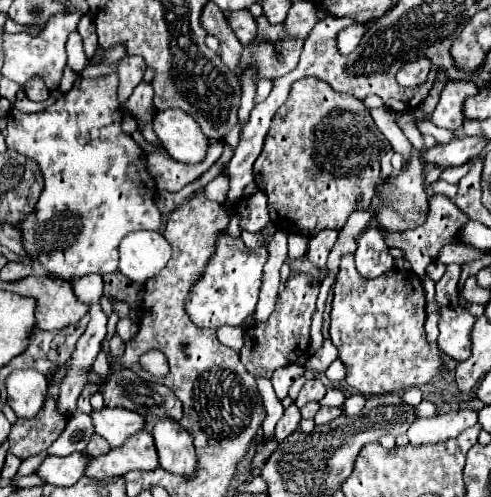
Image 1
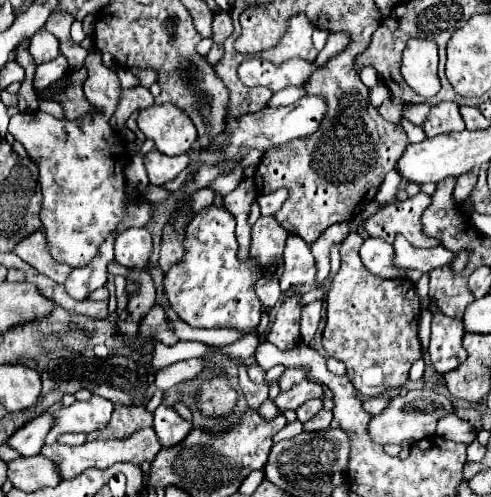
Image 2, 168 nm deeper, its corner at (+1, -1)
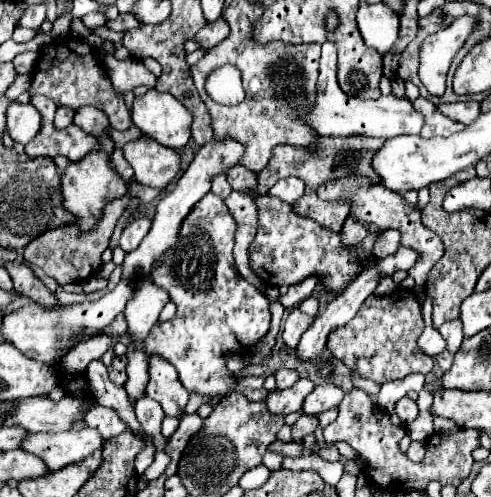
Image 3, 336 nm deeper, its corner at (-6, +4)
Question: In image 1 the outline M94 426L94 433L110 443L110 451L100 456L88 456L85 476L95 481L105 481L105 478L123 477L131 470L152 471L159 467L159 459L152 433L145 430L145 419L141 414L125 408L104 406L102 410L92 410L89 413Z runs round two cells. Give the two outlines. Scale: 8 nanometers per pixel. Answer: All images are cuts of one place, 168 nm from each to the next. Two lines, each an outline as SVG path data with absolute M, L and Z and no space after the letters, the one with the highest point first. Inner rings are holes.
M104 406L102 410L92 410L89 413L94 426L94 433L110 443L110 447L118 447L129 436L144 429L145 419L141 414L125 408Z
M145 429L129 436L121 446L111 447L107 454L88 457L85 476L95 481L123 477L131 470L155 471L159 467L154 438Z

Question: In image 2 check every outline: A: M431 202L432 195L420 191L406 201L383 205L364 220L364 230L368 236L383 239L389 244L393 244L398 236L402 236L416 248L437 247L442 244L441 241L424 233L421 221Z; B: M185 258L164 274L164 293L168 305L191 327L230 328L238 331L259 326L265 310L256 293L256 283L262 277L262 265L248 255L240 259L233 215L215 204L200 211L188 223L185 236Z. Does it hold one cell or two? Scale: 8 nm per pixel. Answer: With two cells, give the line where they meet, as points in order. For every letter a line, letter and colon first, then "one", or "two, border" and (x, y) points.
A: one
B: one

